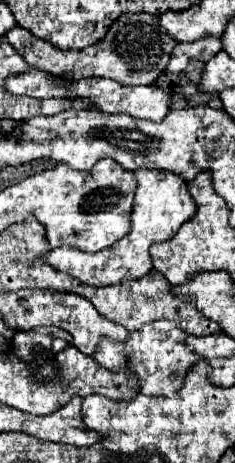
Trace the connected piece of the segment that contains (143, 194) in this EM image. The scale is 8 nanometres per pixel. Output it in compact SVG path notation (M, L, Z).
M140 168L134 172L134 176L138 180L138 188L134 196L130 234L126 234L122 240L118 240L110 248L100 250L96 254L84 254L78 248L60 246L48 252L44 260L56 270L74 276L82 284L88 284L88 286L110 286L110 284L120 284L130 276L148 274L152 270L152 260L148 254L150 246L156 242L170 240L178 232L178 228L196 214L196 202L188 192L186 180L182 180L174 172Z

